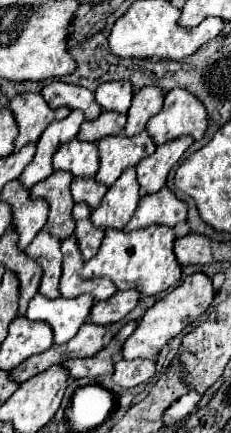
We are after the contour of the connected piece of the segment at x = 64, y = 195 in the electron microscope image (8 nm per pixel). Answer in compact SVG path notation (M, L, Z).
M54 171L52 177L32 187L32 197L42 197L50 205L50 217L46 229L60 239L70 237L74 233L74 219L72 219L74 199L70 193L72 177L74 175L68 171Z

